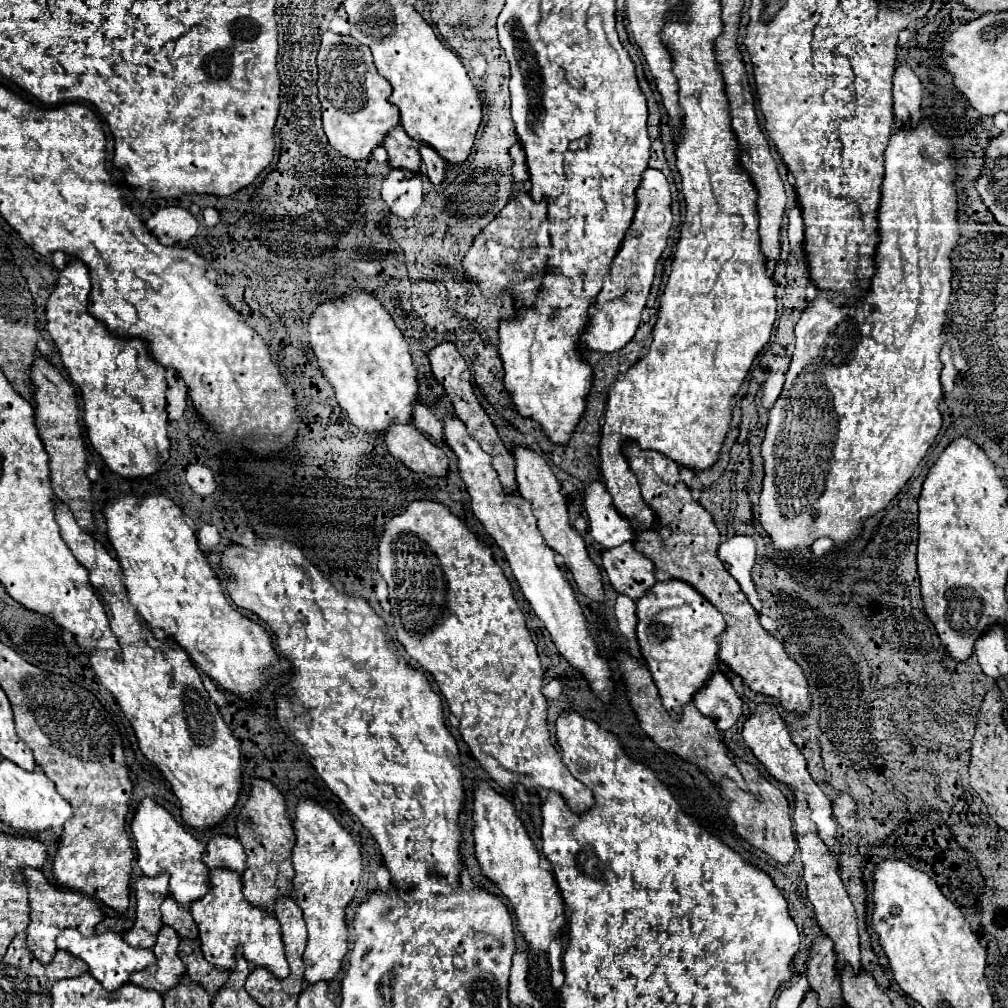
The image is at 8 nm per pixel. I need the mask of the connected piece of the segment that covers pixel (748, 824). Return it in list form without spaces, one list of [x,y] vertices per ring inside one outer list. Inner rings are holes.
[[[734,757],[746,785],[748,791],[738,789],[736,783],[732,783],[730,779],[722,779],[720,783],[720,793],[726,795],[730,799],[728,805],[728,815],[734,821],[736,833],[748,841],[752,847],[768,853],[768,857],[780,865],[788,865],[792,861],[792,855],[796,851],[796,841],[794,841],[794,833],[792,833],[792,821],[790,821],[790,807],[786,797],[782,795],[782,791],[770,783],[768,779],[764,779],[758,769],[738,757]]]

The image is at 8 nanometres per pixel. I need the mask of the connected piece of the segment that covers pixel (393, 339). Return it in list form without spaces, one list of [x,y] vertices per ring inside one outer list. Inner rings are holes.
[[[350,291],[342,299],[326,301],[316,307],[308,325],[310,345],[324,377],[336,391],[338,405],[348,413],[350,421],[364,433],[386,433],[392,423],[410,423],[412,405],[418,401],[418,369],[410,357],[408,343],[380,301],[364,291]]]

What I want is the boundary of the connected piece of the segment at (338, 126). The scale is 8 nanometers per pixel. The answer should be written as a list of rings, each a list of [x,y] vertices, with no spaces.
[[[326,31],[318,51],[318,91],[322,103],[322,123],[330,145],[352,161],[368,159],[372,151],[384,143],[392,127],[400,123],[398,107],[388,103],[392,87],[382,79],[372,63],[372,53],[366,45]]]

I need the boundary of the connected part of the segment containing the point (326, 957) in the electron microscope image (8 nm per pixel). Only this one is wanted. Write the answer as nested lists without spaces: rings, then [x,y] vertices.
[[[312,799],[298,801],[296,807],[296,847],[292,851],[294,865],[294,899],[304,911],[304,921],[308,927],[308,945],[304,951],[304,981],[314,985],[318,981],[332,981],[348,951],[348,927],[346,927],[346,907],[354,899],[358,881],[362,875],[360,849],[354,839],[340,827],[340,823],[314,803]]]

